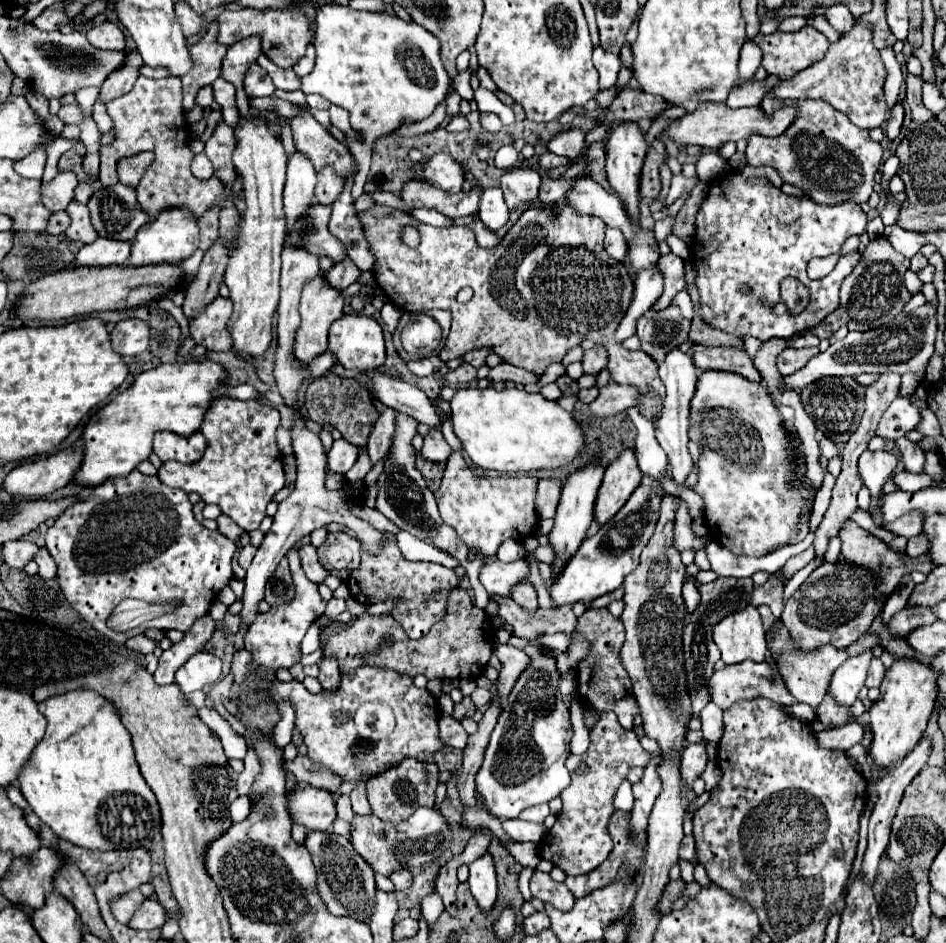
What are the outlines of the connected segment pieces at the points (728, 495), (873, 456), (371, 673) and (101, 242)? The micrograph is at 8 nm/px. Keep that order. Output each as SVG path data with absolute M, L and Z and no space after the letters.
M705 371L697 381L697 391L691 401L691 427L689 439L693 439L699 449L699 481L693 487L705 501L705 519L711 535L717 535L717 543L727 547L737 555L761 555L765 545L773 549L787 543L797 535L799 515L805 507L805 491L809 481L803 481L801 489L787 489L787 481L793 477L793 449L789 443L789 433L781 423L775 409L775 401L767 387L761 383L751 383L741 375L725 371Z
M865 451L859 457L859 475L865 483L865 487L871 491L871 509L869 515L873 519L875 525L881 527L879 523L879 503L883 499L883 485L885 481L893 475L895 467L897 467L897 455L889 453L889 451Z
M363 665L353 673L341 675L341 685L337 691L323 689L321 693L311 693L299 681L275 681L271 695L277 703L281 699L289 699L293 703L297 715L295 729L303 733L309 757L315 763L323 763L331 771L339 773L345 781L353 781L361 775L377 775L379 771L385 771L393 761L399 763L407 757L427 761L433 753L443 749L439 741L435 697L427 689L417 689L409 675L387 671L385 667Z
M95 239L93 243L85 245L77 257L75 265L127 265L127 259L131 255L131 243L129 241L113 241L113 239Z

